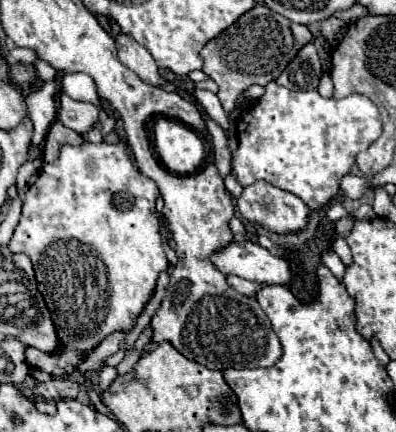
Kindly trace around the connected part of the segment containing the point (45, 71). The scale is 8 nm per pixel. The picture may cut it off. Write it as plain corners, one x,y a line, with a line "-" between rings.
37,60
37,62
35,62
35,70
37,70
37,74
39,74
39,78
41,78
43,82
53,80
55,74
57,74
57,70
51,68
51,64
47,64
45,60

